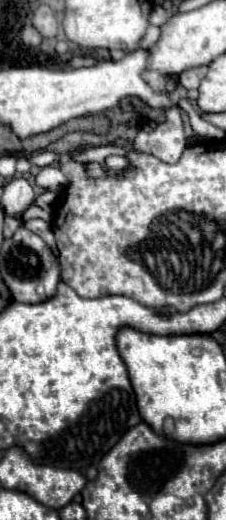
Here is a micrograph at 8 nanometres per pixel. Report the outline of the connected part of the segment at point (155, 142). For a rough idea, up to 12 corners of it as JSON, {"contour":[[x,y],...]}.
{"contour":[[176,106],[164,108],[166,122],[138,130],[134,146],[174,164],[187,147]]}

